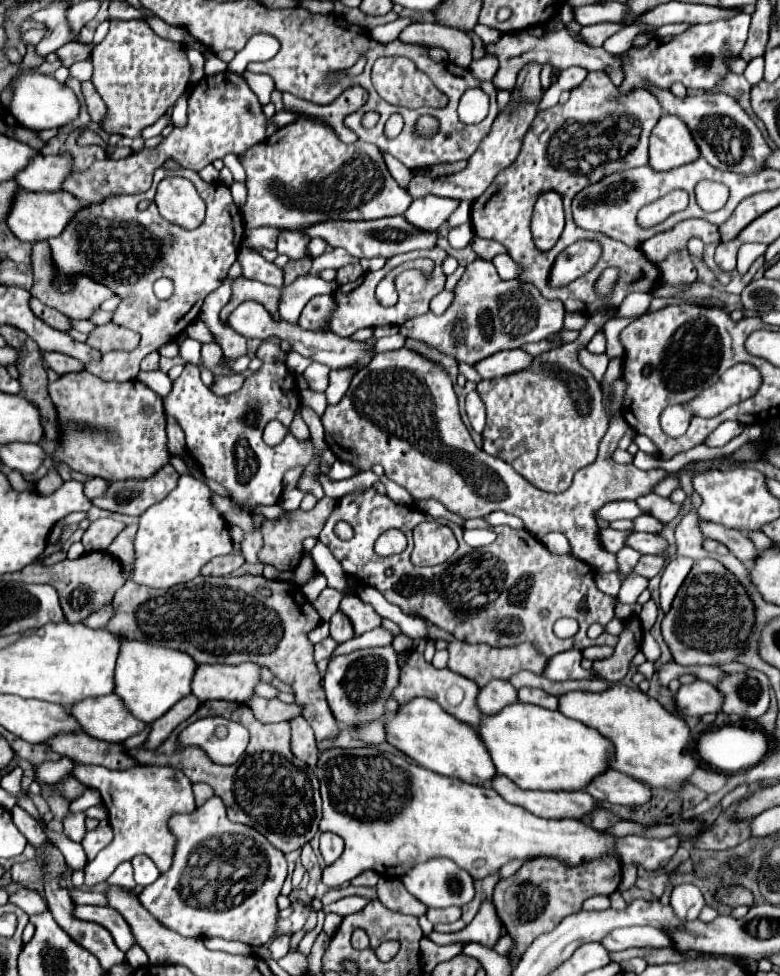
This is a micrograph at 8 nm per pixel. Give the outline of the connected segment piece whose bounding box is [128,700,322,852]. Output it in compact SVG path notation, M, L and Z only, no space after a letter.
M208 700L200 704L200 708L178 728L186 728L192 720L212 714L224 718L244 718L246 728L250 730L250 744L244 756L232 766L222 766L212 762L208 754L202 752L202 748L198 746L180 746L176 730L156 750L132 748L128 752L138 760L138 764L174 766L182 770L190 778L190 782L206 782L208 786L212 786L214 794L224 800L228 808L228 818L232 822L254 826L282 852L292 852L304 846L306 842L310 842L316 836L322 818L322 802L318 790L320 784L316 774L302 760L294 758L290 750L290 724L288 722L262 724L246 704Z

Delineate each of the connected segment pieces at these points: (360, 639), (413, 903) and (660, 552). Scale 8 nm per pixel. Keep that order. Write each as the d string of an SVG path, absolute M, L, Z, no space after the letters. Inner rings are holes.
M380 626L378 630L370 630L370 632L362 634L362 636L356 636L356 638L352 638L352 640L340 644L340 646L332 652L332 656L330 656L328 660L336 658L336 656L342 656L342 654L350 654L350 652L362 650L362 648L376 648L376 646L388 646L388 644L392 644L392 634Z
M380 878L376 890L378 890L378 900L394 912L414 914L414 916L422 916L426 912L426 906L418 898L414 898L398 878Z
M634 532L628 540L628 546L632 546L634 550L638 550L640 554L656 554L656 556L664 556L668 550L668 540L660 534L648 534L648 532Z

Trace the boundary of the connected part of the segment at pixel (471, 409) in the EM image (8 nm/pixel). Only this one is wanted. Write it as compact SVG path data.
M470 392L466 396L466 414L468 414L470 426L474 428L474 432L482 434L482 430L486 426L486 406L484 406L482 398L478 396L478 392Z

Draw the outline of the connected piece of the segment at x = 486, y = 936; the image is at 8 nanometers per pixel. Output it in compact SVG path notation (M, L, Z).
M482 902L480 912L466 928L452 934L432 932L428 938L440 946L454 944L454 942L478 942L486 948L494 948L494 944L500 938L500 922L496 916L496 908L492 906L492 902Z

